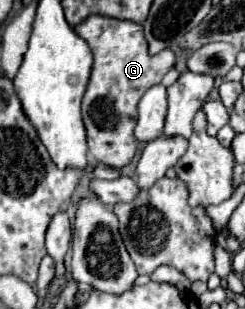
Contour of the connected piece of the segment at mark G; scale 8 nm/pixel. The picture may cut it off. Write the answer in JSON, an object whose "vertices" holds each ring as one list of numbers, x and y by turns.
{"vertices":[[89,16,75,32,89,44,93,52,93,70,81,102,81,116,87,132,87,144,91,156,109,166,121,170,127,166,137,150,133,128,137,124,137,104,141,96,175,66,173,50,161,50,151,56,143,26,129,20,117,20,107,16]]}

